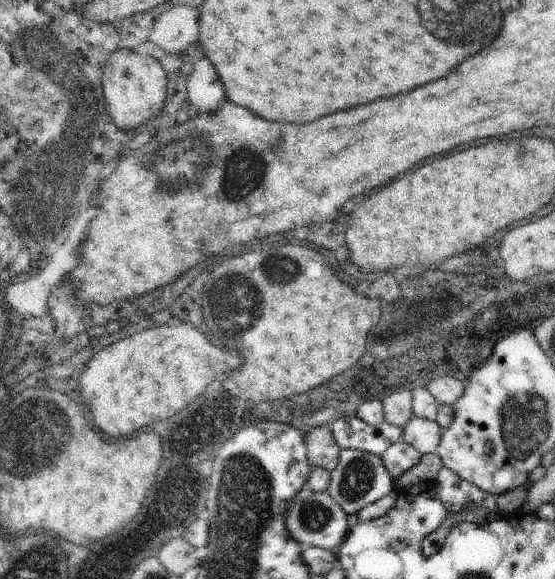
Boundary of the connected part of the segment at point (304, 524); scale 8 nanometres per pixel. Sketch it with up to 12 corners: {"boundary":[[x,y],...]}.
{"boundary":[[302,488],[286,528],[306,546],[336,552],[350,528],[330,498]]}

